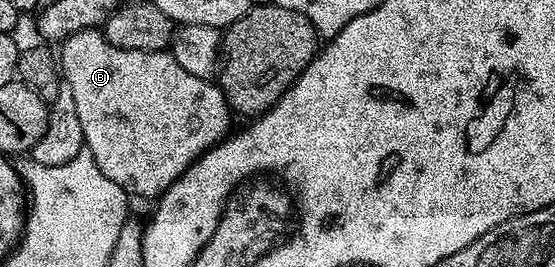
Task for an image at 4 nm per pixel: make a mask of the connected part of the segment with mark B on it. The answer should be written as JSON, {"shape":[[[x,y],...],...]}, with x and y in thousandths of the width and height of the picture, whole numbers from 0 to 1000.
{"shape":[[[160,109],[133,124],[106,165],[105,247],[114,307],[133,348],[133,408],[141,408],[141,453],[148,453],[157,577],[234,738],[254,730],[279,749],[294,730],[369,566],[404,524],[420,472],[422,419],[395,322],[335,273],[301,187],[213,184],[198,169],[186,112]]]}

